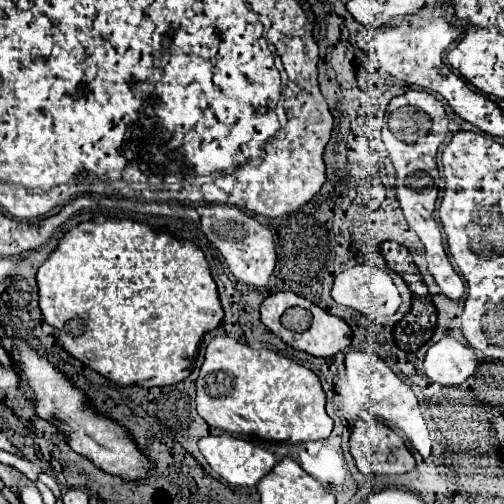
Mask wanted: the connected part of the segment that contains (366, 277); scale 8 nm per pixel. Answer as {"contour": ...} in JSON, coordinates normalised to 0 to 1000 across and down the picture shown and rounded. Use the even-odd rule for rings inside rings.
{"contour":[[[706,524],[702,532],[675,540],[663,552],[659,591],[671,603],[702,611],[726,627],[778,627],[794,607],[794,583],[790,583],[790,571],[782,567],[778,552],[762,536],[734,528],[734,524]]]}

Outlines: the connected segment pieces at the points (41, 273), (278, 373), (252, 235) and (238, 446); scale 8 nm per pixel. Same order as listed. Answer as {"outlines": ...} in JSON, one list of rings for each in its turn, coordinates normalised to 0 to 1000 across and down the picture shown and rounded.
{"outlines":[[[[190,429],[147,448],[79,528],[71,556],[87,639],[111,651],[131,698],[230,762],[306,770],[361,758],[381,738],[401,667],[444,631],[433,567],[401,496],[258,433]]],[[[429,667],[409,690],[409,714],[397,730],[389,754],[389,806],[393,821],[425,849],[448,853],[460,861],[480,861],[488,869],[508,865],[512,873],[548,873],[548,877],[615,877],[651,869],[659,857],[659,829],[647,821],[647,782],[631,746],[607,726],[544,698],[544,694],[500,694],[492,683],[472,679],[456,667]]],[[[409,405],[409,409],[389,409],[389,421],[397,429],[401,460],[440,500],[440,508],[452,520],[456,540],[488,563],[528,567],[544,540],[544,528],[548,528],[544,464],[528,448],[520,448],[512,437],[504,437],[500,429],[484,425],[480,417],[472,417],[464,409]]],[[[417,861],[417,865],[405,865],[397,877],[397,897],[401,905],[413,913],[417,929],[440,948],[448,952],[452,960],[464,960],[464,964],[508,964],[516,956],[520,944],[528,944],[544,921],[548,921],[548,909],[544,901],[536,901],[532,893],[492,877],[492,873],[480,873],[480,869],[464,869],[464,865],[452,865],[452,861]]]]}

